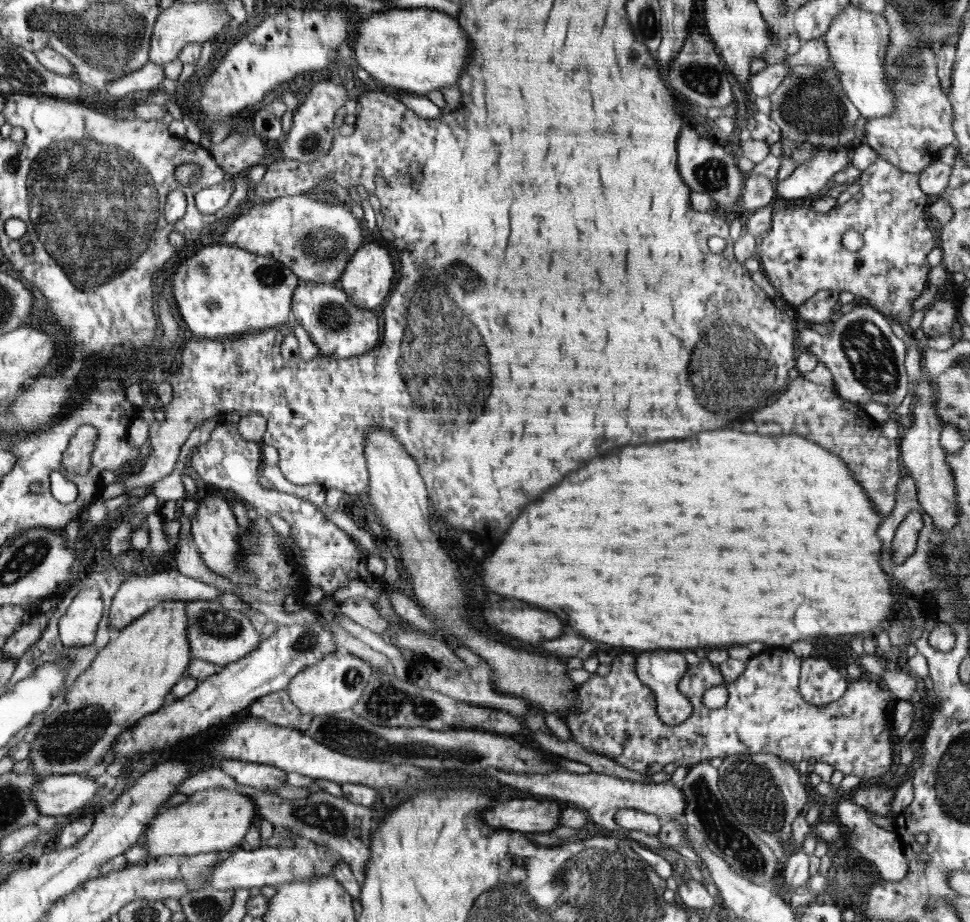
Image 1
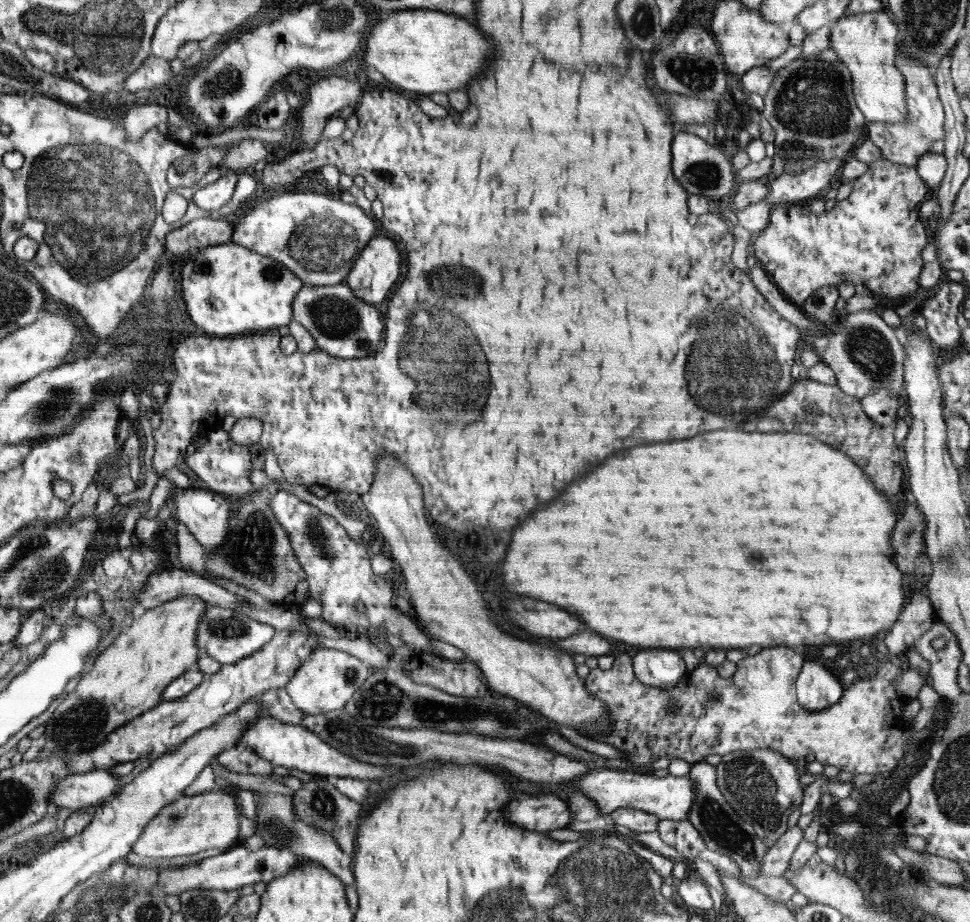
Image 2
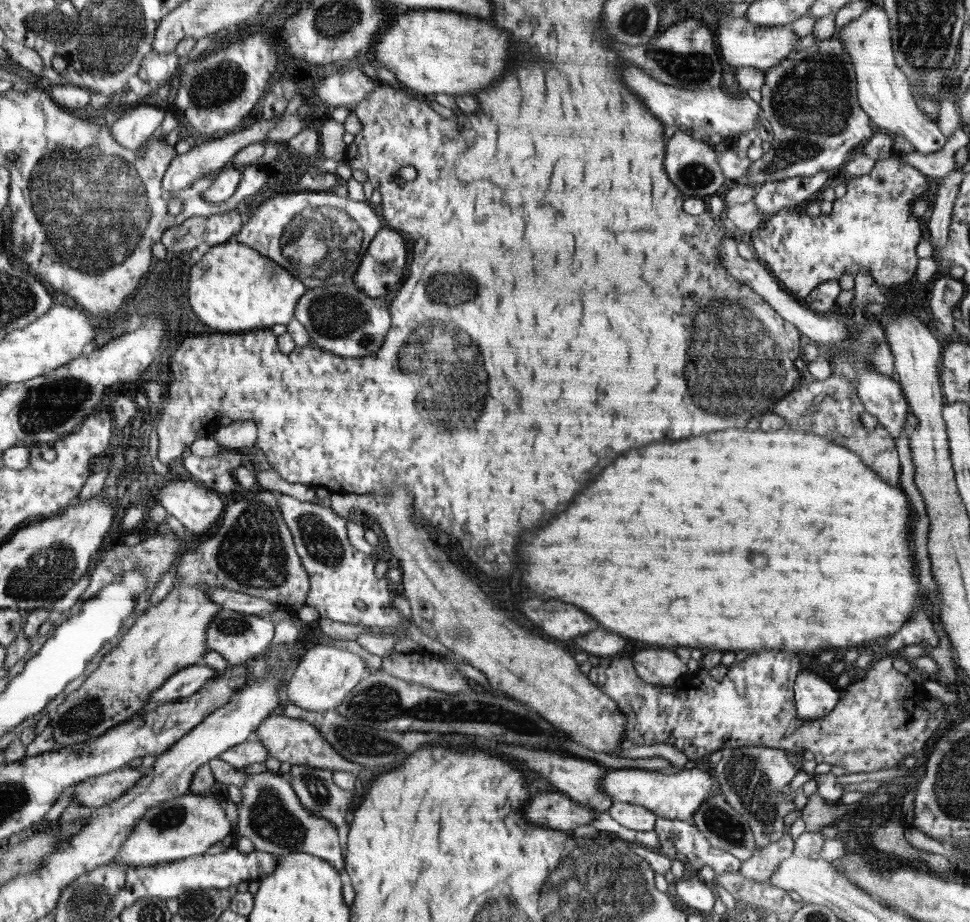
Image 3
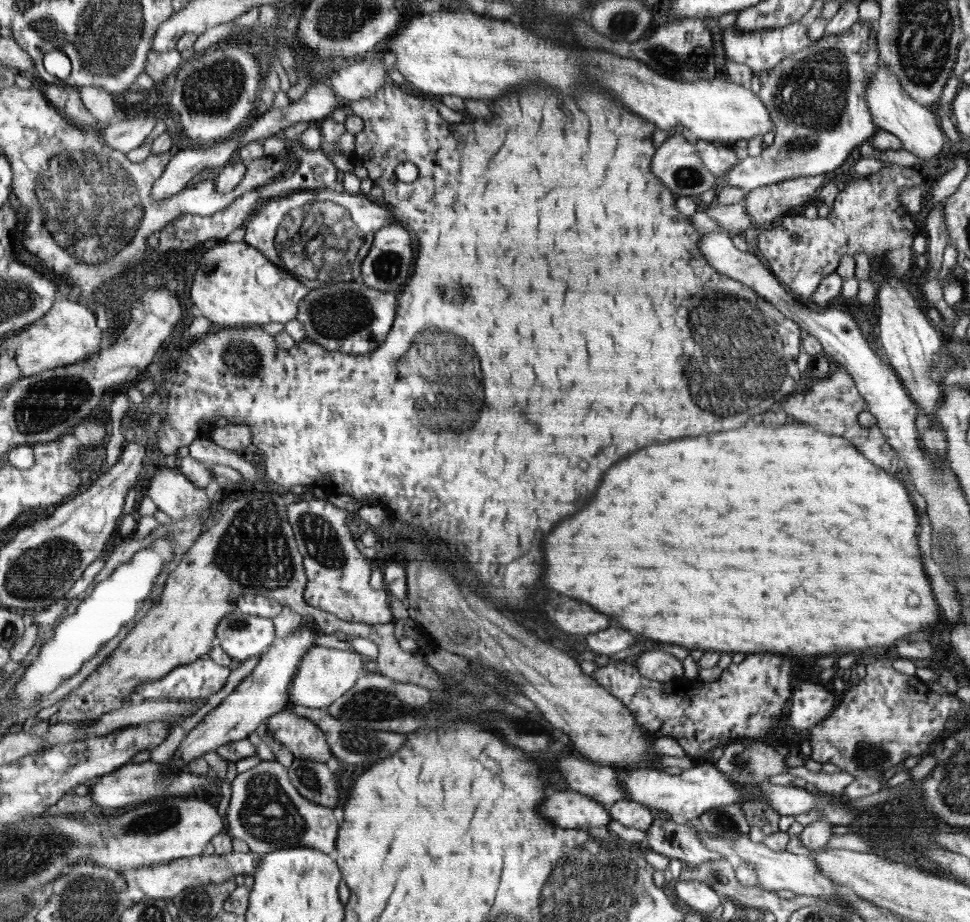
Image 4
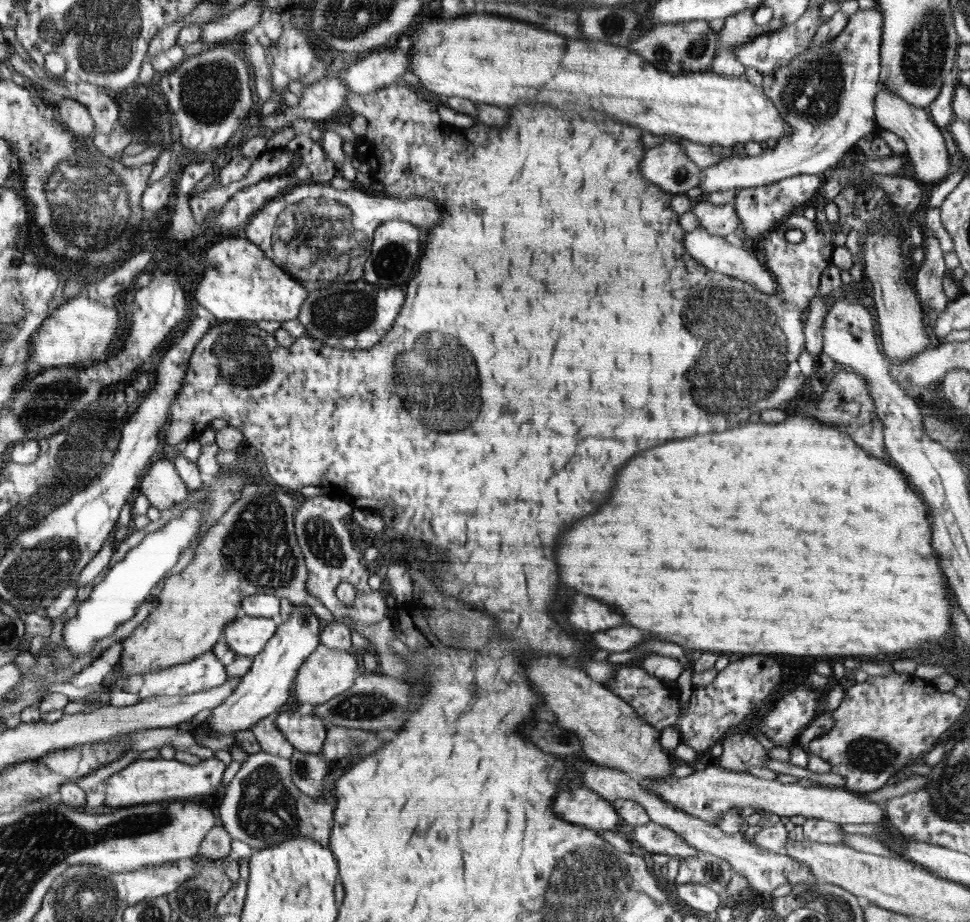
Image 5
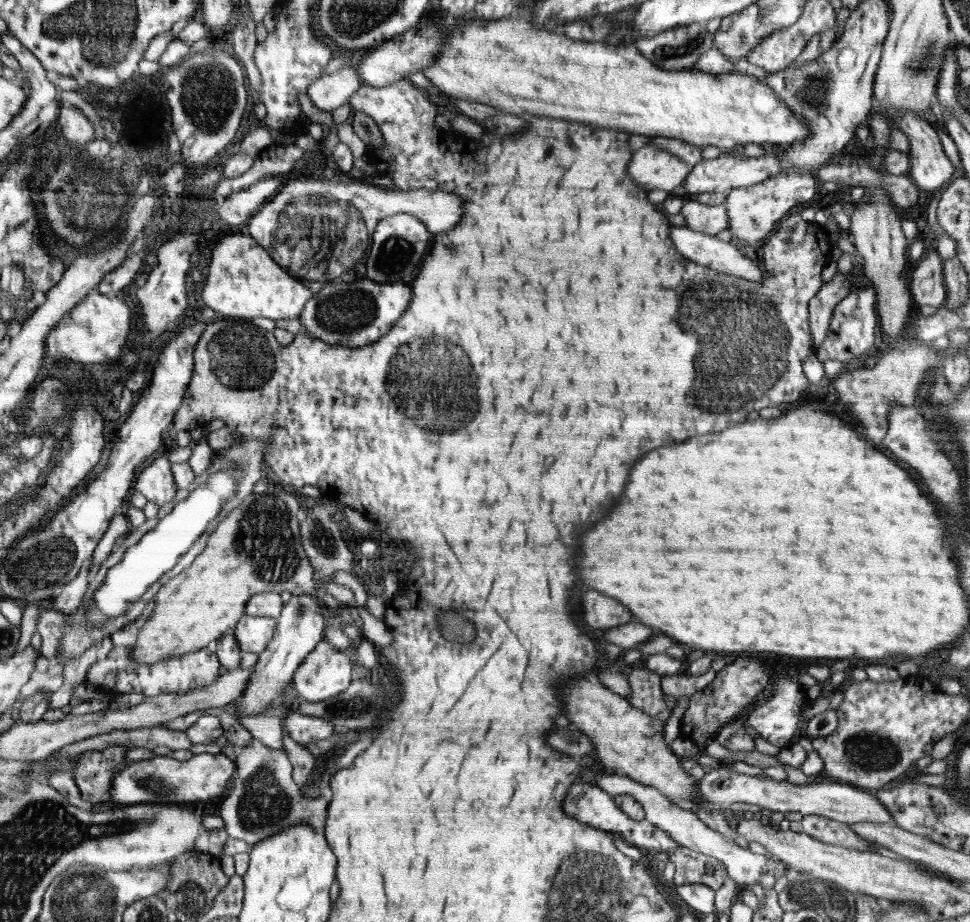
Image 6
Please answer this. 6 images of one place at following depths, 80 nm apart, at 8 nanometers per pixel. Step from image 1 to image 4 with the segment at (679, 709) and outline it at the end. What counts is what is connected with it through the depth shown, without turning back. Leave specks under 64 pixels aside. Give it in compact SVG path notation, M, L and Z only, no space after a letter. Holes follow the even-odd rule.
M642 652L642 656L638 656L636 668L641 676L648 680L658 682L673 681L683 677L683 662L674 658L672 654L664 654L664 652Z

